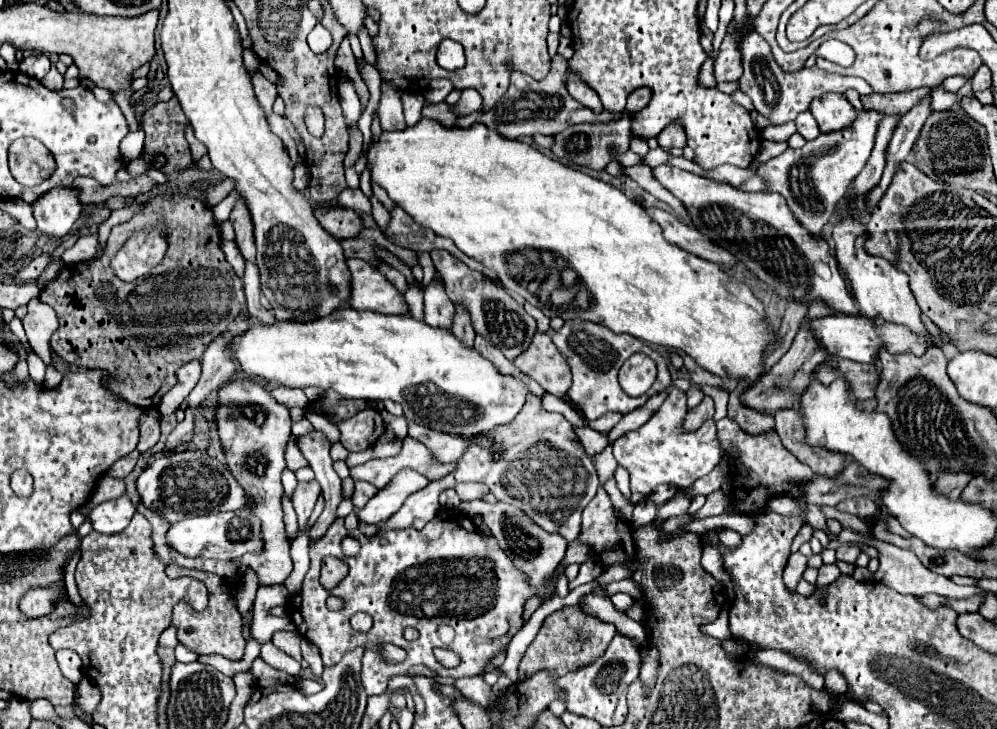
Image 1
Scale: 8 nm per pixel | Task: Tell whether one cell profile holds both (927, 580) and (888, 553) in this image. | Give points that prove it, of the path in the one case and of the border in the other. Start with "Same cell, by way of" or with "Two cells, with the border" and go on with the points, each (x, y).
Same cell, by way of (909, 563)

